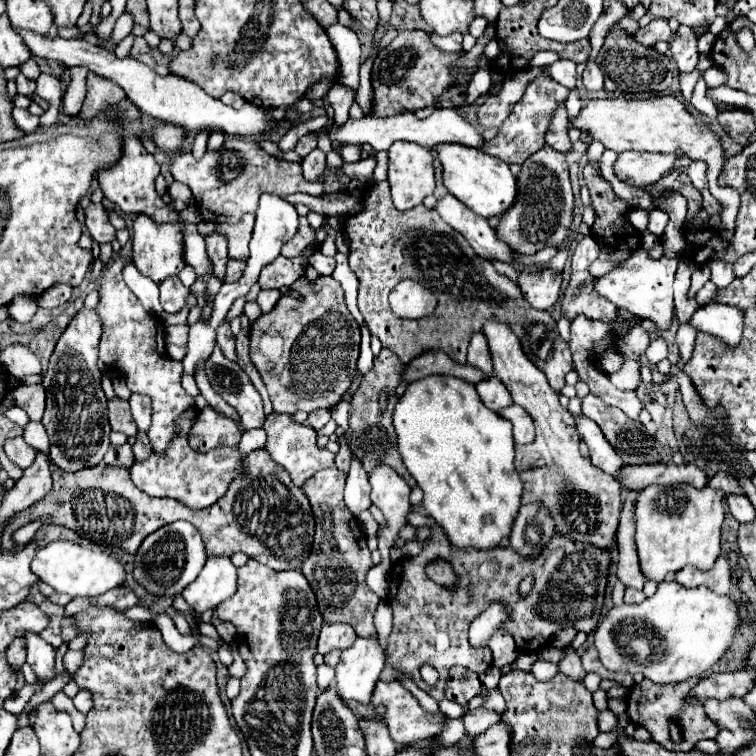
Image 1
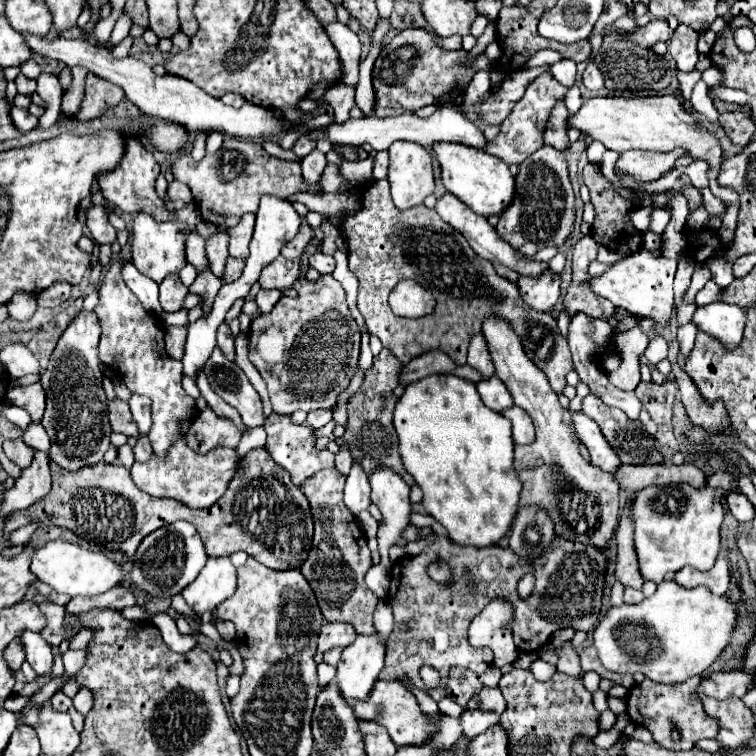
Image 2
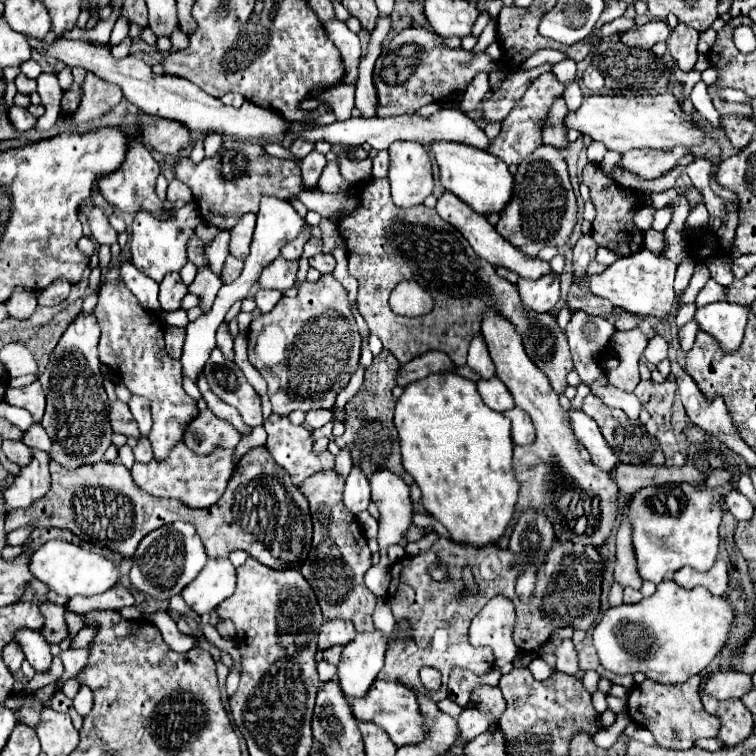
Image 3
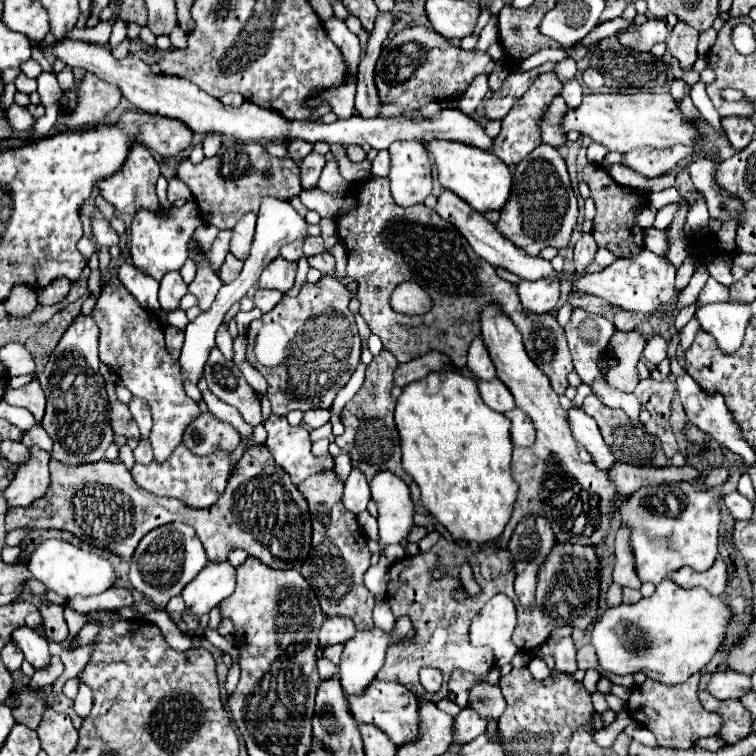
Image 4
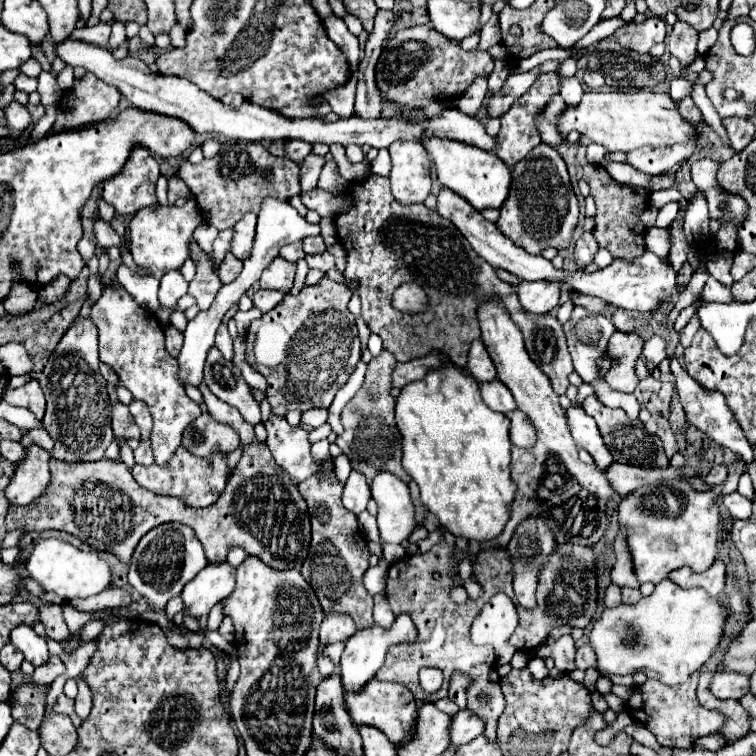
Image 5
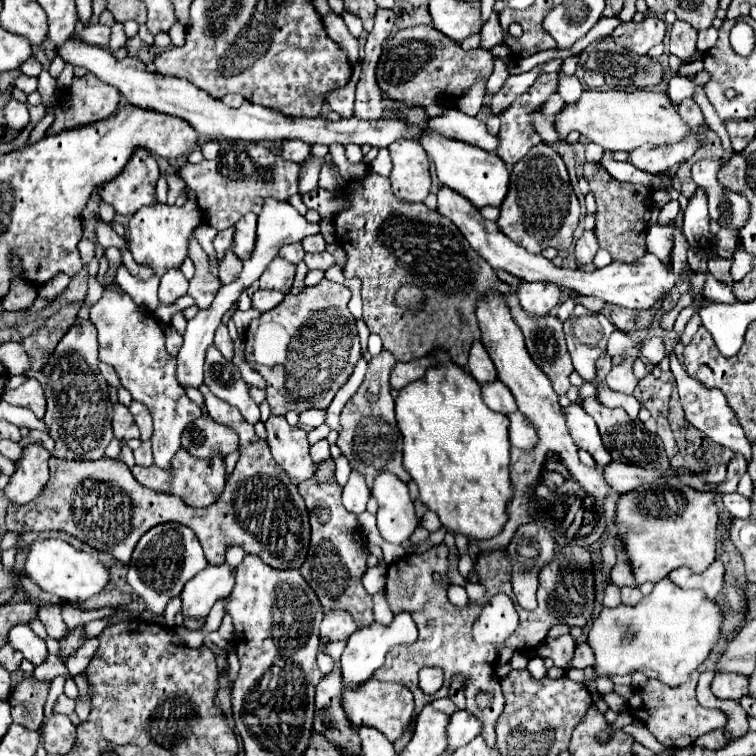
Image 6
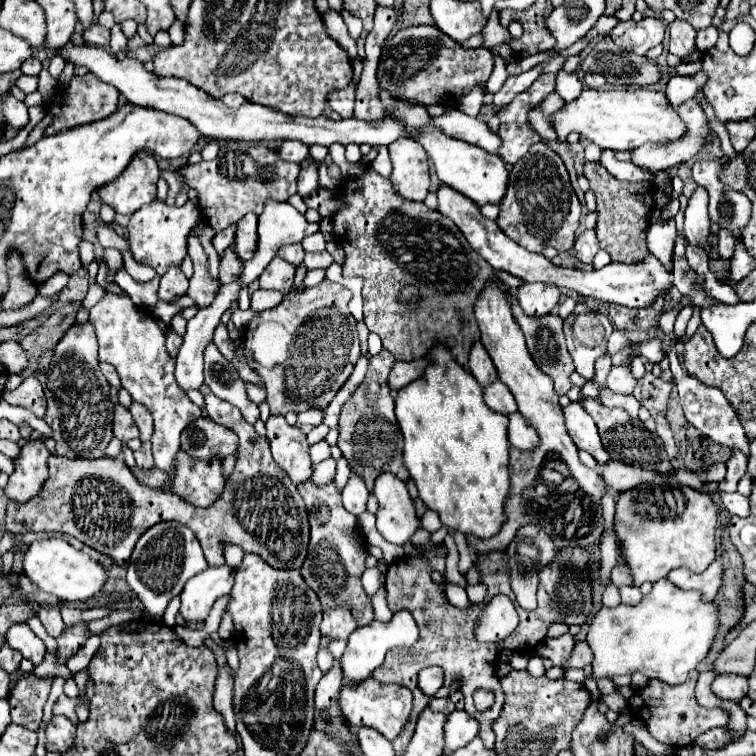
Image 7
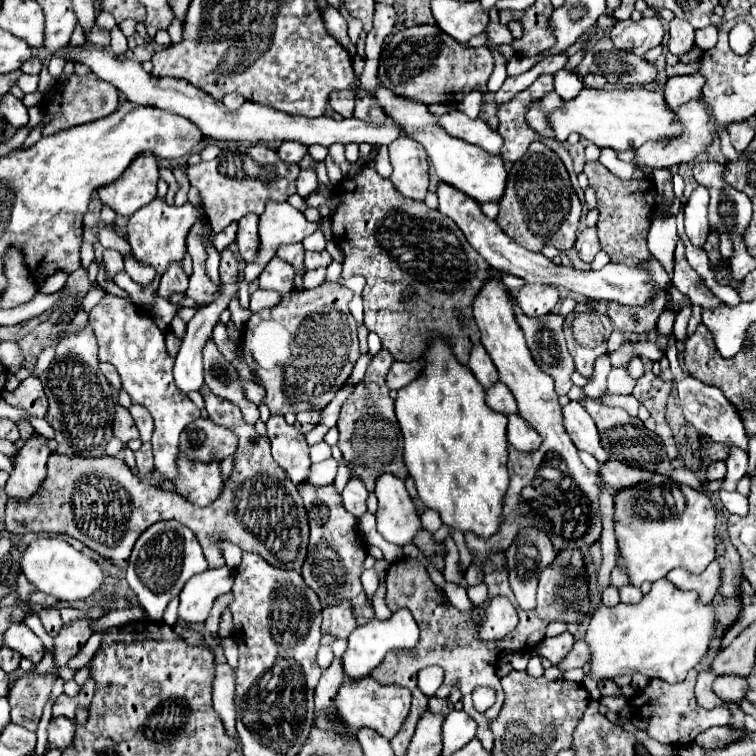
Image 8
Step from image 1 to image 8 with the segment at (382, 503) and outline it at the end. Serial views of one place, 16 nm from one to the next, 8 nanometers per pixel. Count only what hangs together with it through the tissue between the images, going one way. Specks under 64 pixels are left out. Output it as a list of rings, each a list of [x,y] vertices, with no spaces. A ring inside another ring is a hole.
[[[384,474],[376,482],[374,494],[378,498],[378,532],[384,540],[394,542],[396,546],[412,544],[414,536],[422,532],[424,526],[402,480],[392,474]]]

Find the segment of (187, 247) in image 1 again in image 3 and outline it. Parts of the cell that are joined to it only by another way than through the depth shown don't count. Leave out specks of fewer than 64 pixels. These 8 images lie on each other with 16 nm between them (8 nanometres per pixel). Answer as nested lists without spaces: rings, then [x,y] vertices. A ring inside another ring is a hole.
[[[190,236],[190,242],[188,242],[188,260],[192,260],[196,266],[202,266],[206,262],[202,242],[196,236]]]

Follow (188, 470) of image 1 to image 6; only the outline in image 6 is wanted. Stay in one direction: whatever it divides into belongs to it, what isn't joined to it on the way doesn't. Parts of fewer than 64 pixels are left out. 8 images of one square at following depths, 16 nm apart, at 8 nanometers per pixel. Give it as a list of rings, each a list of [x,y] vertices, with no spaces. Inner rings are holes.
[[[182,448],[176,452],[176,456],[172,460],[172,472],[160,470],[156,466],[150,466],[150,468],[134,466],[132,474],[146,488],[152,488],[156,492],[176,494],[186,504],[190,504],[190,506],[202,506],[202,508],[210,506],[210,504],[214,504],[218,500],[218,496],[224,490],[224,482],[226,482],[226,476],[224,476],[224,458],[212,456],[212,460],[194,460],[194,456],[188,456],[188,452],[184,452]]]

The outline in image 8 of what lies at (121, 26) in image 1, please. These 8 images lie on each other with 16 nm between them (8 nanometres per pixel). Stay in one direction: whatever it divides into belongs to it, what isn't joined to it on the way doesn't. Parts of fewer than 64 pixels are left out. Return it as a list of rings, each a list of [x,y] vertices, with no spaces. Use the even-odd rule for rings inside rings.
[[[116,26],[112,28],[112,42],[110,42],[110,48],[114,54],[124,54],[128,50],[128,40],[126,36],[122,34],[122,30]]]

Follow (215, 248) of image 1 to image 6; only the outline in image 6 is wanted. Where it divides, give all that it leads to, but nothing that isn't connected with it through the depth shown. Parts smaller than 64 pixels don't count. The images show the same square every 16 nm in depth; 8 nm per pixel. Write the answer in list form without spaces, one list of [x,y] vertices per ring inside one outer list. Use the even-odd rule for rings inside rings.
[[[230,226],[230,228],[222,230],[222,232],[218,232],[218,236],[214,238],[214,248],[216,248],[218,260],[222,260],[224,252],[232,246],[232,240],[234,240],[234,226]]]

